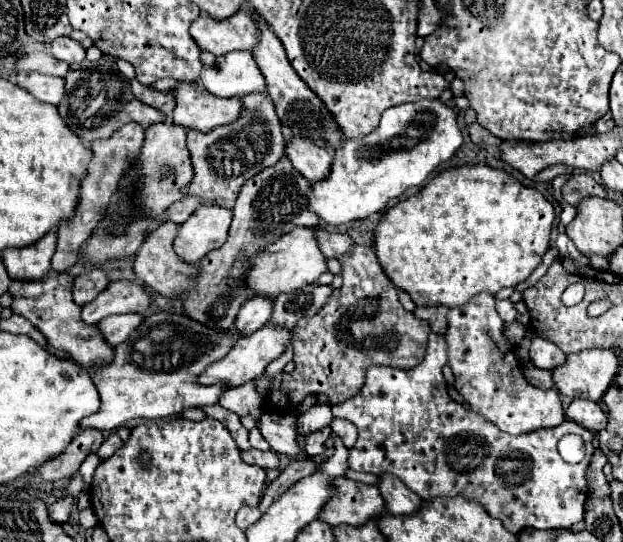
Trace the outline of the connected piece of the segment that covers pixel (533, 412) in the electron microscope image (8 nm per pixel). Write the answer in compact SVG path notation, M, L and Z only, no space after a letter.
M479 293L463 307L453 307L447 313L447 345L449 365L455 375L455 389L471 405L471 409L501 431L511 435L529 433L541 427L555 427L565 421L563 403L557 389L539 389L523 377L513 343L505 337L505 321L495 309L495 297Z

